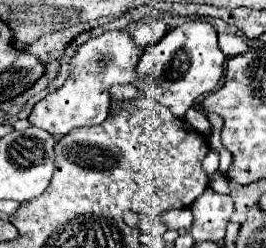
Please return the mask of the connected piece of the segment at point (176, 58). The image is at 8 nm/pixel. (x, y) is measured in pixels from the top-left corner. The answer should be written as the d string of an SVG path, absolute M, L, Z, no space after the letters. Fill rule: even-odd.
M192 19L170 29L156 45L144 51L142 61L138 61L138 79L132 85L168 107L176 117L184 117L198 97L216 89L224 73L224 59L214 27L202 19Z

